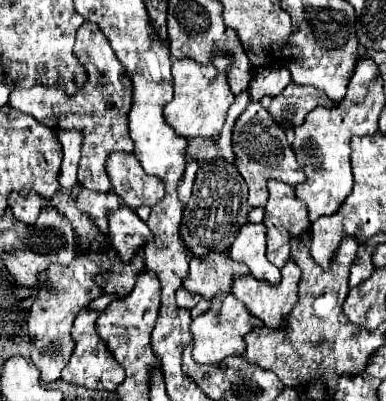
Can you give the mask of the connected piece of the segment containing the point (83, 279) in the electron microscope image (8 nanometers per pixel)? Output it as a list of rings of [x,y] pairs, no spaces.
[[[109,248],[109,254],[105,258],[97,258],[97,264],[93,266],[93,256],[77,256],[75,266],[59,266],[51,264],[45,272],[45,282],[41,282],[41,288],[37,292],[37,298],[31,306],[27,328],[31,336],[31,362],[41,370],[41,382],[55,382],[61,376],[61,370],[69,362],[69,356],[73,352],[73,338],[71,338],[71,326],[75,316],[89,306],[91,300],[99,298],[101,292],[93,282],[93,274],[99,274],[101,270],[109,268],[109,258],[113,258],[115,250]]]

